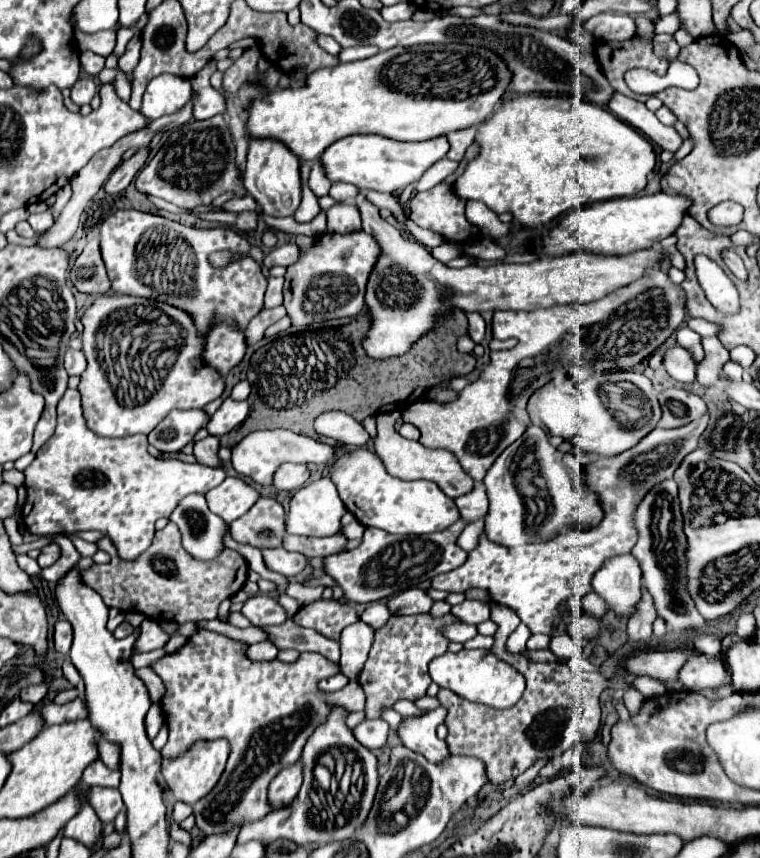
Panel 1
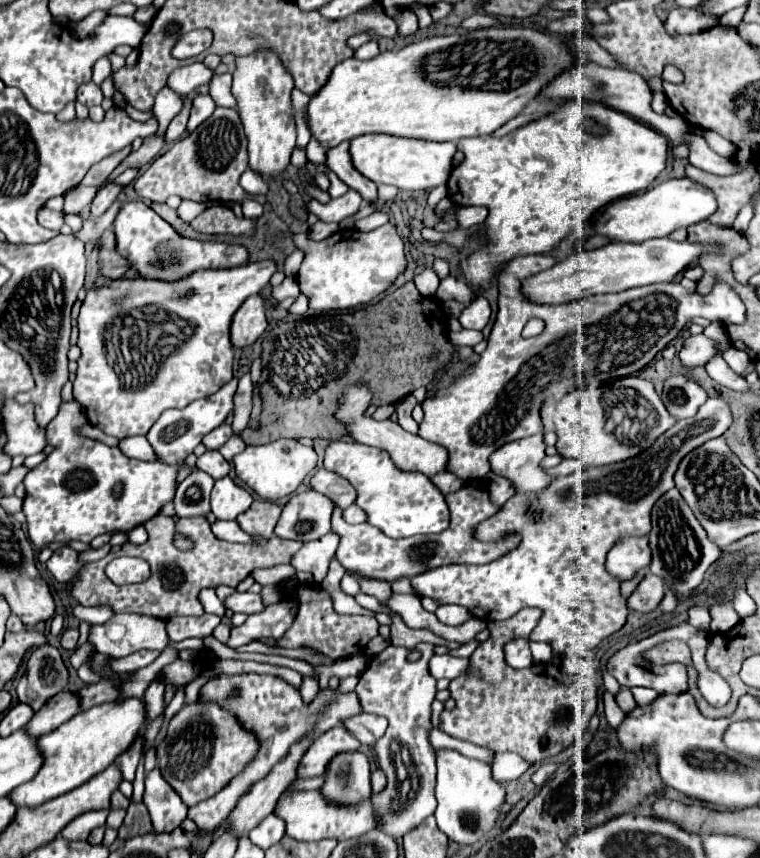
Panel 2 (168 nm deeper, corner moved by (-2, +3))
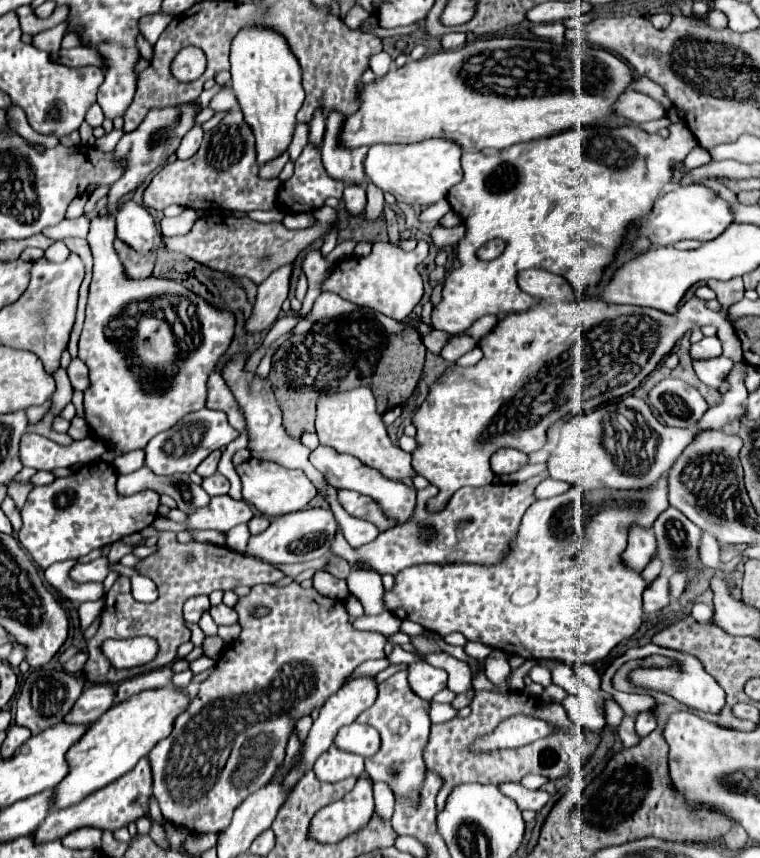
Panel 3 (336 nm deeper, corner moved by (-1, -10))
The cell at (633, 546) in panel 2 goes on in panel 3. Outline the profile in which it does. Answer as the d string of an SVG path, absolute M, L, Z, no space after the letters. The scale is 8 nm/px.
M638 524L630 526L624 562L628 562L628 566L632 566L632 570L642 572L654 554L656 554L656 538L654 538L652 528L642 528Z

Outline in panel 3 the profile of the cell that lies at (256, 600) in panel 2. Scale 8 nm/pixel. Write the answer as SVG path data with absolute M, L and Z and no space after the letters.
M226 604L212 606L210 614L212 614L212 618L214 618L216 624L236 624L236 620L238 620L236 612L230 606L226 606Z

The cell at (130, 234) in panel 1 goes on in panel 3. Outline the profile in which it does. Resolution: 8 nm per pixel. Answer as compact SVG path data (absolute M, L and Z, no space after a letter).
M128 200L116 212L116 236L136 252L148 254L158 240L158 230L150 212L142 204Z

